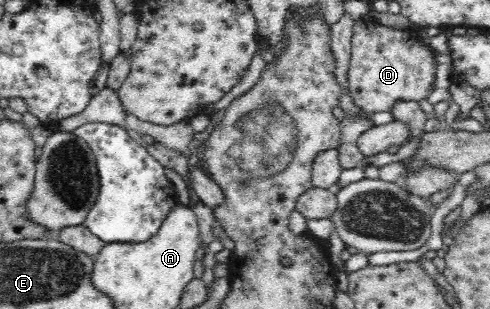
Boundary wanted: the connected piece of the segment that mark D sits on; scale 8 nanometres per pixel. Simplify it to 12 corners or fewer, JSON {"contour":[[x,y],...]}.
{"contour":[[353,23],[348,90],[359,110],[426,100],[434,49],[413,31]]}

